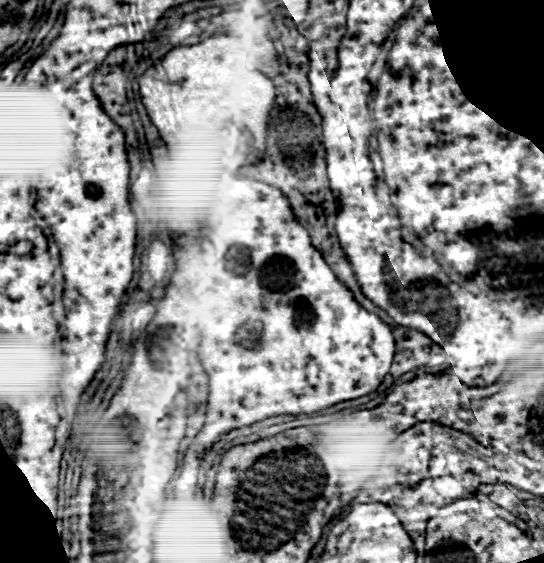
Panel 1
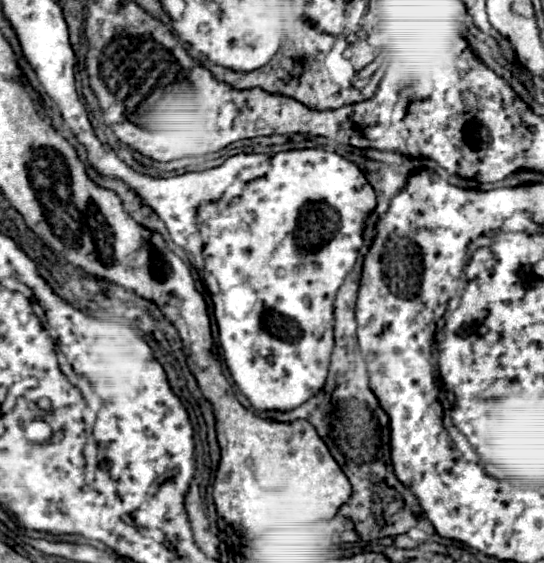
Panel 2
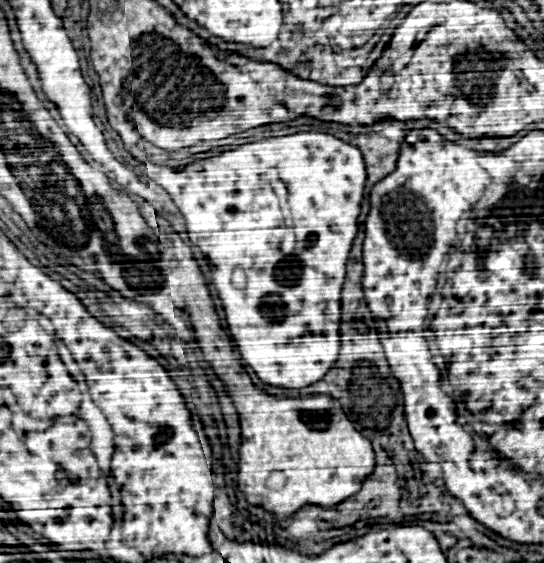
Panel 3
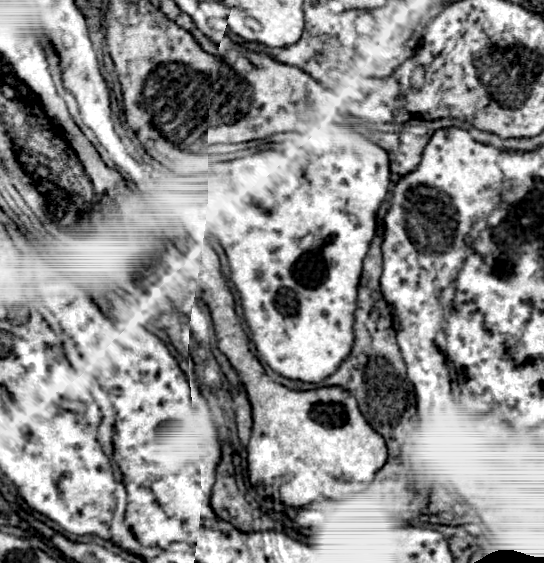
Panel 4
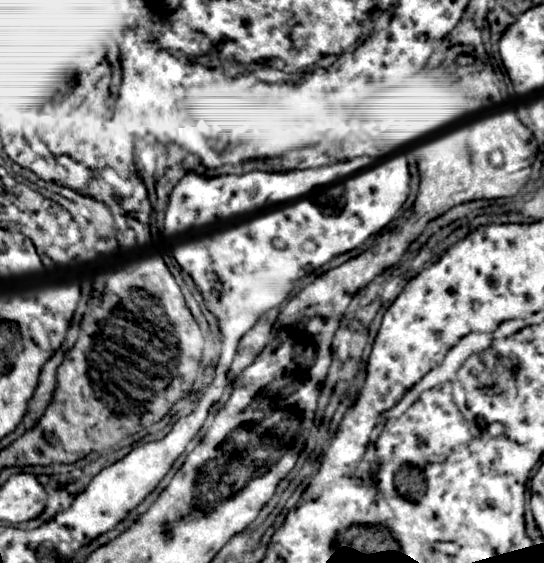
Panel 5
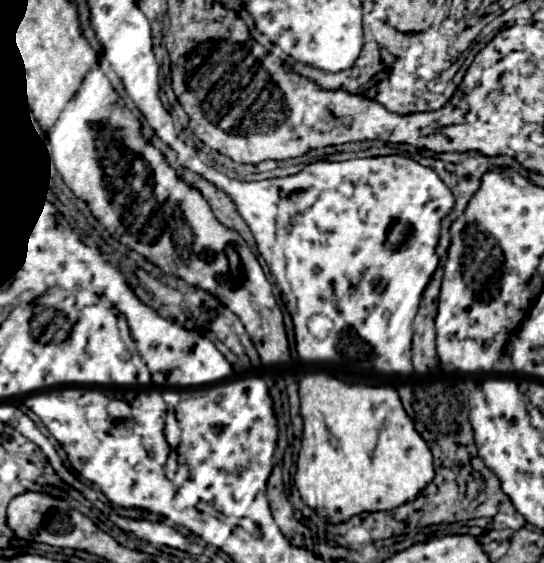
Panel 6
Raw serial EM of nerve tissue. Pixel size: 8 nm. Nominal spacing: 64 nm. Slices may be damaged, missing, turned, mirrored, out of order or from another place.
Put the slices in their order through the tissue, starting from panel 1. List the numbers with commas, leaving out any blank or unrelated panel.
1, 4, 3, 5, 6, 2

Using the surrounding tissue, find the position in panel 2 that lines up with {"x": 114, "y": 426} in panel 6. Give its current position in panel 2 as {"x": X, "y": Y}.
{"x": 28, "y": 446}

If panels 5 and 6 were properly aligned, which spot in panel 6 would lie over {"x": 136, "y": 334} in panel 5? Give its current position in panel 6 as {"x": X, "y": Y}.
{"x": 254, "y": 97}

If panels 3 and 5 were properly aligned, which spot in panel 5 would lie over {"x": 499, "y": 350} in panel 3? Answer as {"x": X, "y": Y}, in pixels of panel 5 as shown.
{"x": 306, "y": 8}

